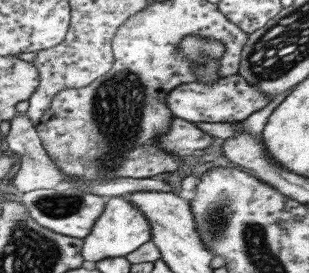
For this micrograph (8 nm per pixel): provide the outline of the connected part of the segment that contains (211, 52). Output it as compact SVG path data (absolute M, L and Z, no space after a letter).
M194 34L186 36L181 43L179 52L184 52L185 56L194 63L194 71L200 77L200 83L214 83L220 76L219 58L223 56L225 47L219 41L208 41L202 36Z

